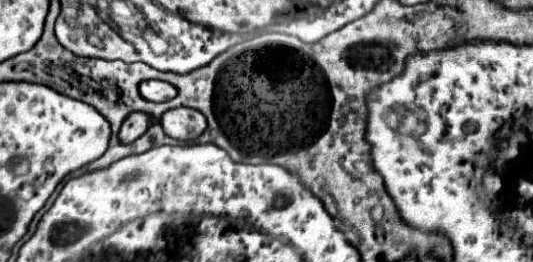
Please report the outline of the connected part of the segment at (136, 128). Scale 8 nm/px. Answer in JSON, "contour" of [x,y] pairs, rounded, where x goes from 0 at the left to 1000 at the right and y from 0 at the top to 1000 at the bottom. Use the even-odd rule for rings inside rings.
{"contour":[[[250,424],[250,431],[231,462],[231,485],[227,485],[227,500],[223,500],[223,523],[227,523],[231,546],[246,546],[246,538],[253,538],[257,523],[265,523],[287,469],[291,469],[291,447],[287,447],[287,439],[268,431],[268,424],[265,424],[265,431]]]}

